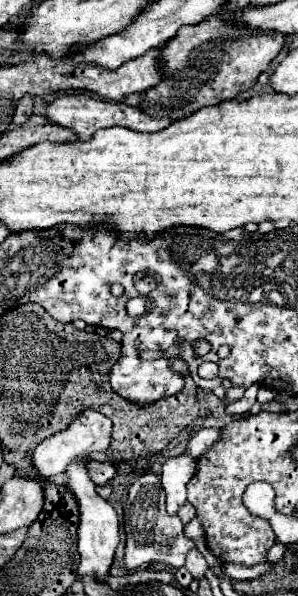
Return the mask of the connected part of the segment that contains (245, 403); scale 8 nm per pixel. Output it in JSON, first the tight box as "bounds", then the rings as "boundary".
{"bounds":[226,385,260,415],"boundary":[[[251,385],[246,389],[244,396],[237,402],[226,407],[226,412],[229,415],[244,414],[248,412],[257,401],[257,393],[260,385]]]}

